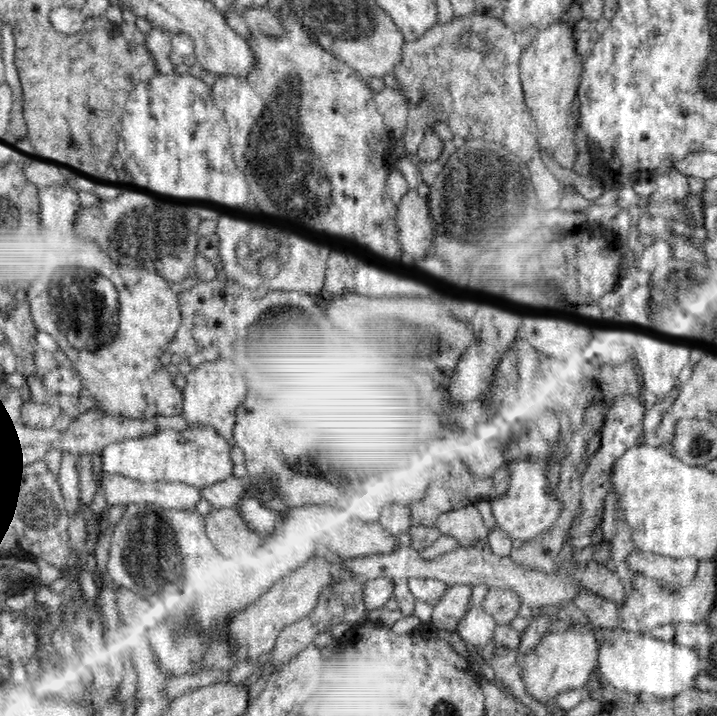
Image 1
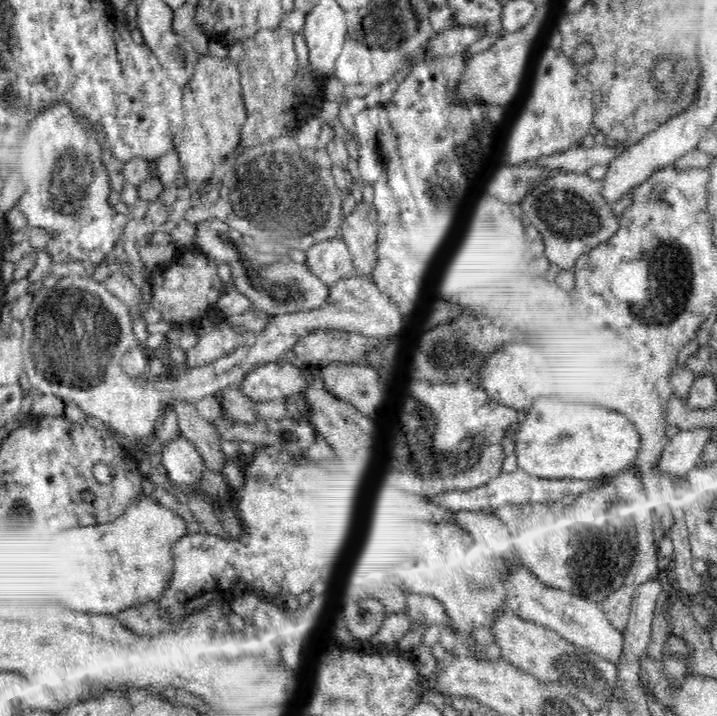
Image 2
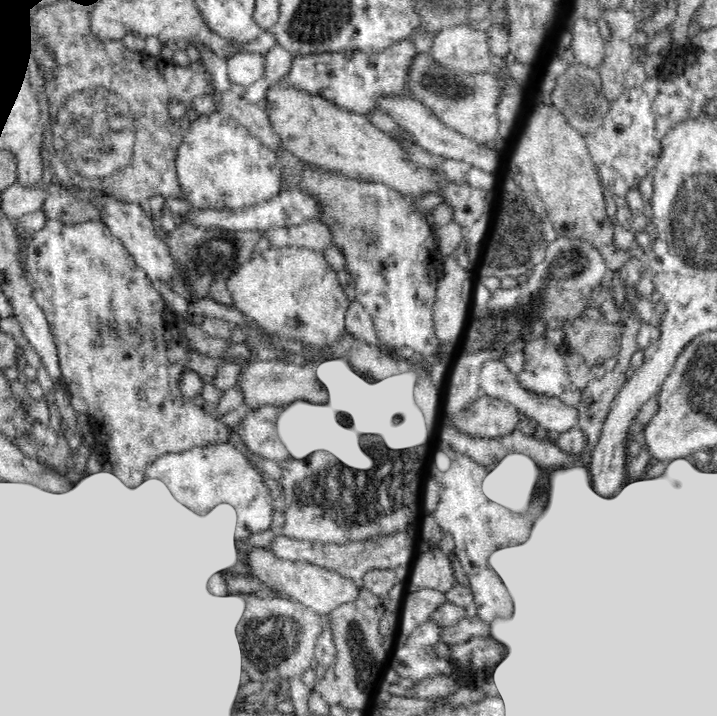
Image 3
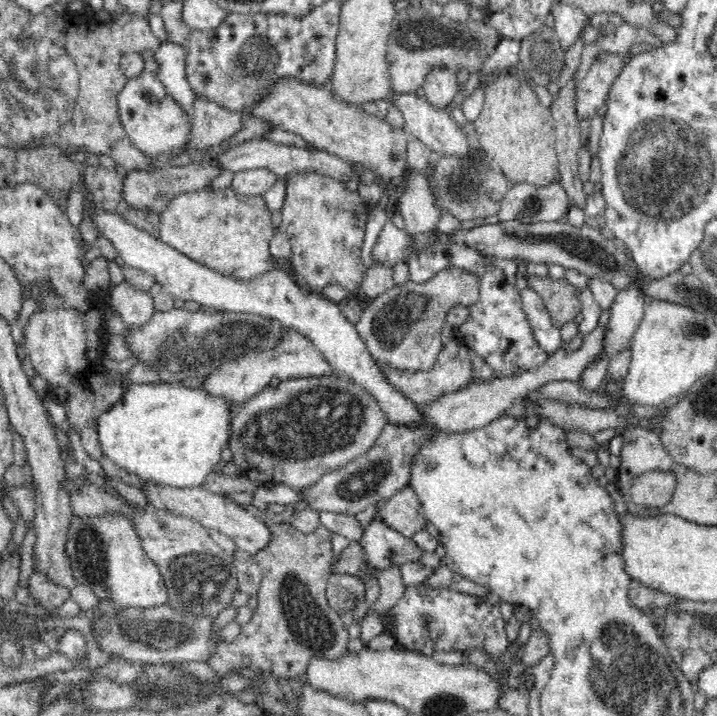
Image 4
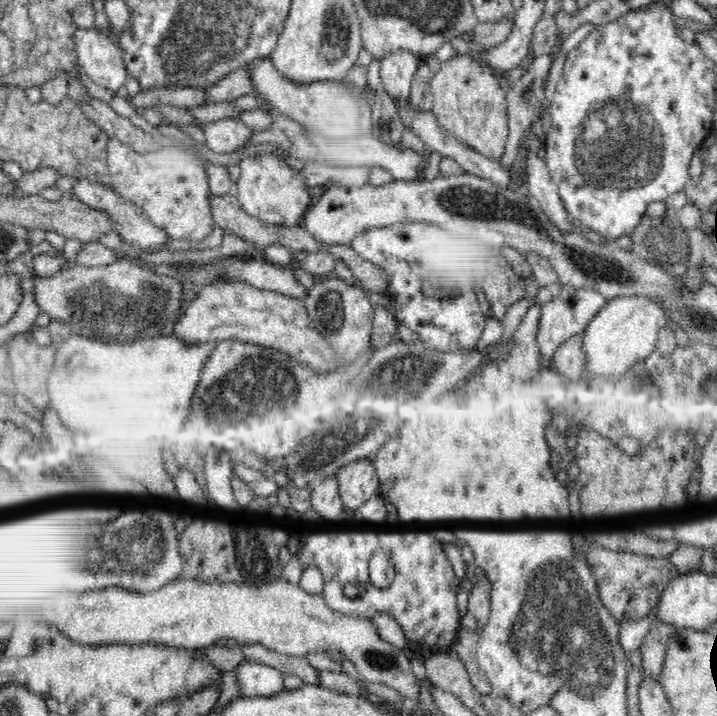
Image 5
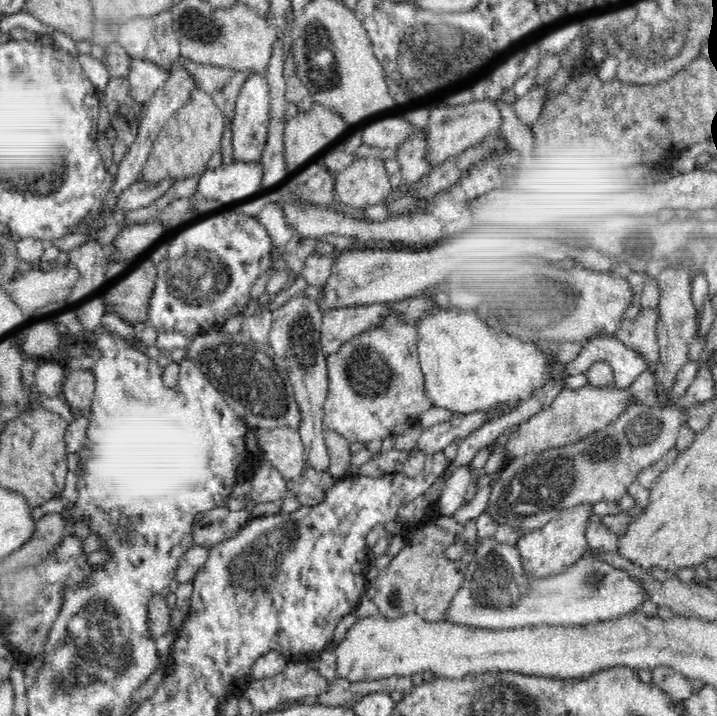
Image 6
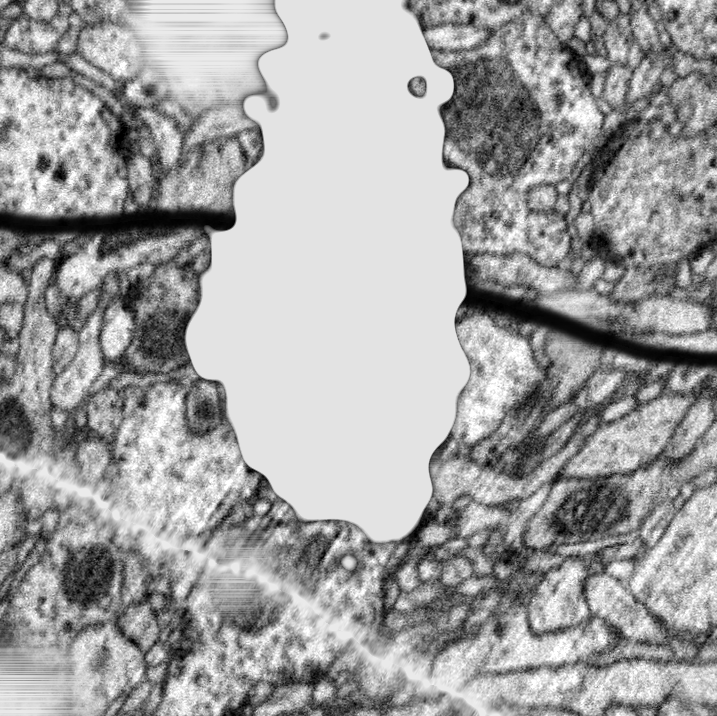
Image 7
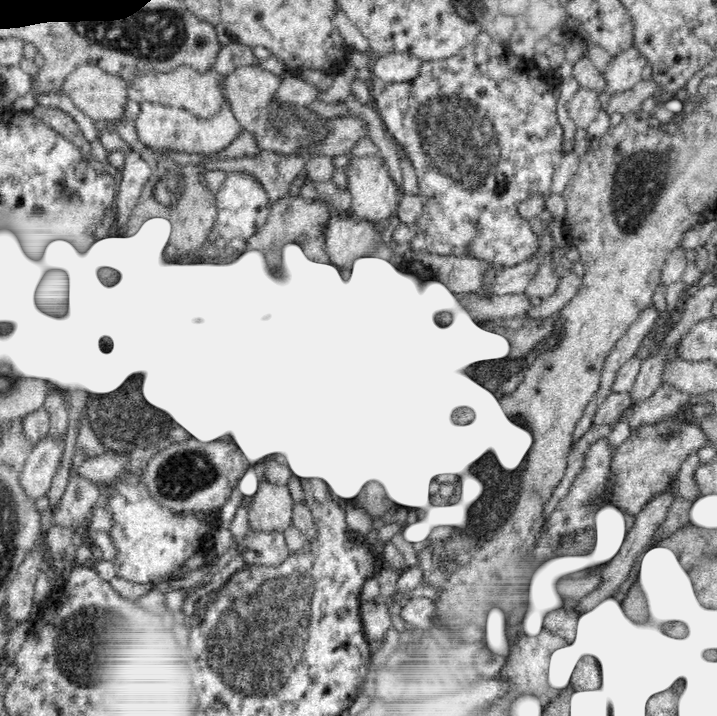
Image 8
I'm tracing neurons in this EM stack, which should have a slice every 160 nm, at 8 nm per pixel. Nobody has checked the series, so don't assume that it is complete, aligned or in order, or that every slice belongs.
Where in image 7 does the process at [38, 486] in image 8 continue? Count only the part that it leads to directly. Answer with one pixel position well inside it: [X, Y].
[70, 390]

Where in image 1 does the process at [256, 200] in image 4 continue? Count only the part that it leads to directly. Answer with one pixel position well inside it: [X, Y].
[265, 242]

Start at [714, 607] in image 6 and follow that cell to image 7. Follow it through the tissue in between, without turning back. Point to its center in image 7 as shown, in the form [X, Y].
[607, 599]

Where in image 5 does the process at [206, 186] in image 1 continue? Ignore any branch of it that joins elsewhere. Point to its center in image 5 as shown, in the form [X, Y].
[99, 53]

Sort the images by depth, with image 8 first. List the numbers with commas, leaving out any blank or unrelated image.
8, 7, 6, 5, 4, 3, 2, 1

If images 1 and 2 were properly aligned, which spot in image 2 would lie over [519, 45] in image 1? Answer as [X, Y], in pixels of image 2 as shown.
[229, 60]

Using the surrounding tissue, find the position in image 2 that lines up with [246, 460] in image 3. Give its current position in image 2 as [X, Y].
[523, 400]

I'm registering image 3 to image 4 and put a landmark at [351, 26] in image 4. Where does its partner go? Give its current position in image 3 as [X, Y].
[427, 79]

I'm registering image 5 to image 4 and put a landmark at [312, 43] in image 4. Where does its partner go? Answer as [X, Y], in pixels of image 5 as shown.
[275, 1]

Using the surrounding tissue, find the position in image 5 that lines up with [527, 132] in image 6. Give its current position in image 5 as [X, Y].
[106, 137]

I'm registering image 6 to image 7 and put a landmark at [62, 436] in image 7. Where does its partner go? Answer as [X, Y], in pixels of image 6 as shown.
[33, 420]

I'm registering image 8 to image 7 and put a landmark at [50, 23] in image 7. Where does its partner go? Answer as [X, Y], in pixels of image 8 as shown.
[12, 62]

